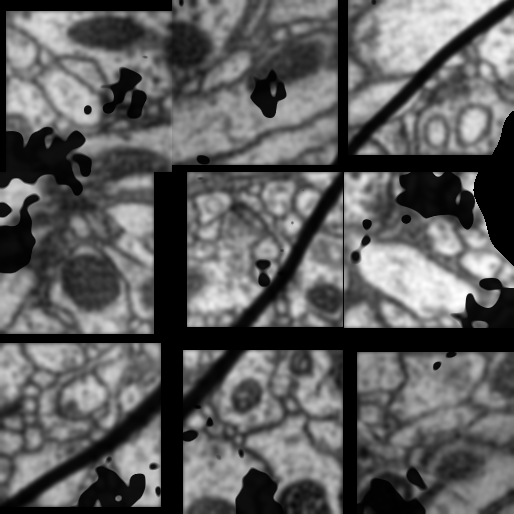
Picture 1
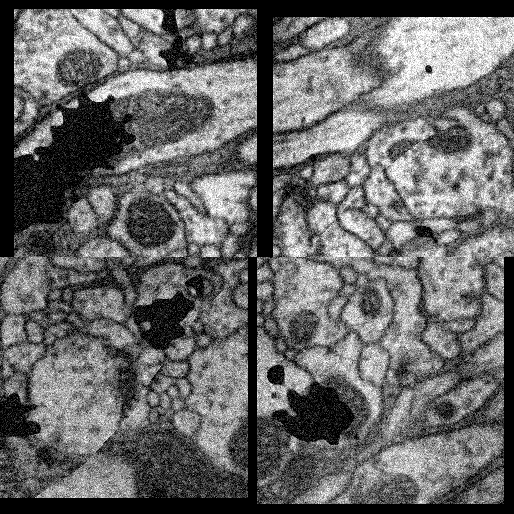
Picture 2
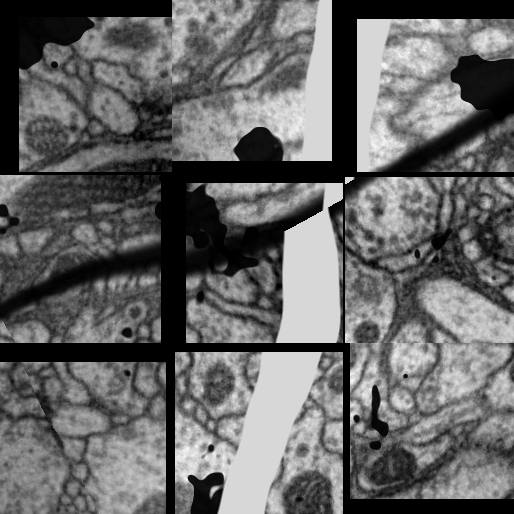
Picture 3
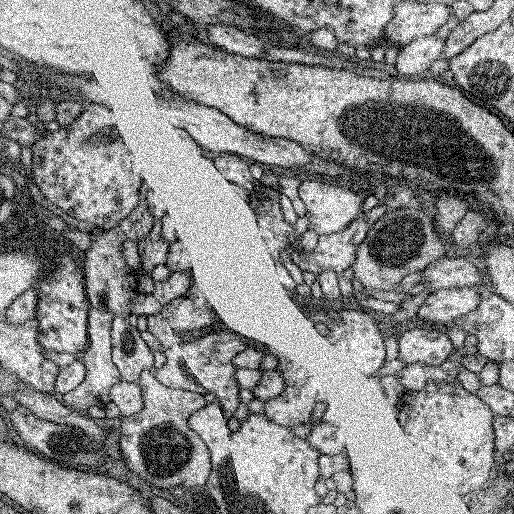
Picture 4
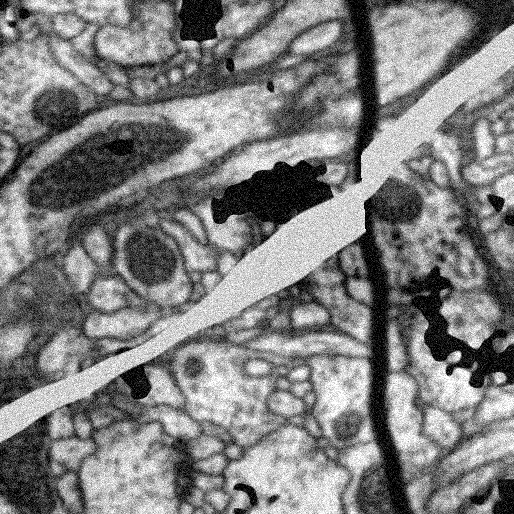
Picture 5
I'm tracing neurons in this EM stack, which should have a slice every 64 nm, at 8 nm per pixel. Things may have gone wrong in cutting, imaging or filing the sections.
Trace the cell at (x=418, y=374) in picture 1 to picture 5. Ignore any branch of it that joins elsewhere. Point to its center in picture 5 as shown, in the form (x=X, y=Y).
(x=499, y=405)

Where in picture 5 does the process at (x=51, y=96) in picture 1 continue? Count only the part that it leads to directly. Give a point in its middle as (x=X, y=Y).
(x=142, y=88)

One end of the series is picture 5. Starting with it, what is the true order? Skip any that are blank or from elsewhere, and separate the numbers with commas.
5, 2, 4, 3, 1

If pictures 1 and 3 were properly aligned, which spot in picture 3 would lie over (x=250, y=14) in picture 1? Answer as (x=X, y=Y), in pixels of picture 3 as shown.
(x=267, y=17)

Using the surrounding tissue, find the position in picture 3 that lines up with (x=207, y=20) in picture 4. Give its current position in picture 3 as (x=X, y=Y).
(x=280, y=37)

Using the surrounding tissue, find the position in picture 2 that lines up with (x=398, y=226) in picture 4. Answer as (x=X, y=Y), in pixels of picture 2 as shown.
(x=148, y=207)

